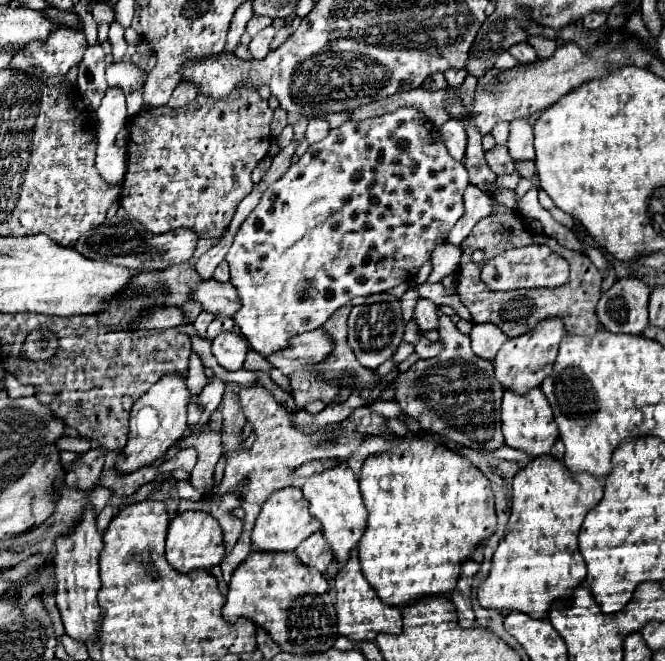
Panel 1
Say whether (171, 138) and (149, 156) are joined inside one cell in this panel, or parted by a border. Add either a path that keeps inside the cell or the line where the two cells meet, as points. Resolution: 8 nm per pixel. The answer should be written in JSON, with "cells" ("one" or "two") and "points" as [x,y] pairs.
{"cells":"one","points":[[158,144]]}

